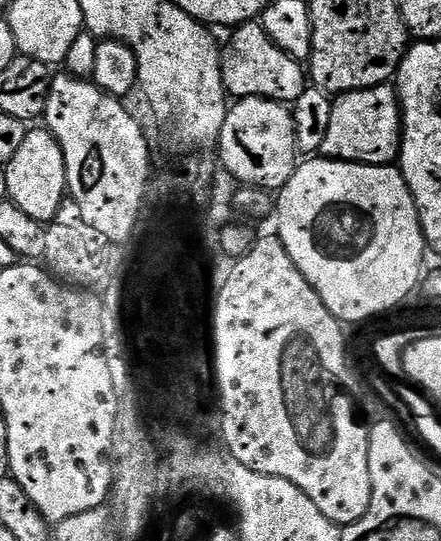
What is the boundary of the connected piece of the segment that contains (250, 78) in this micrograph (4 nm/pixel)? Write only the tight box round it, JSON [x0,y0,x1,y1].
[220,21,310,105]

